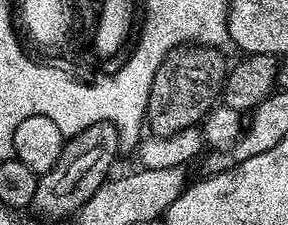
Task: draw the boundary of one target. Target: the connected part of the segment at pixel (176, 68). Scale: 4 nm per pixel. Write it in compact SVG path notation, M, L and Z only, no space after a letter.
M182 45L177 47L159 65L155 81L151 81L151 93L147 101L145 118L154 135L177 134L185 127L196 127L213 110L222 98L227 64L216 47Z

